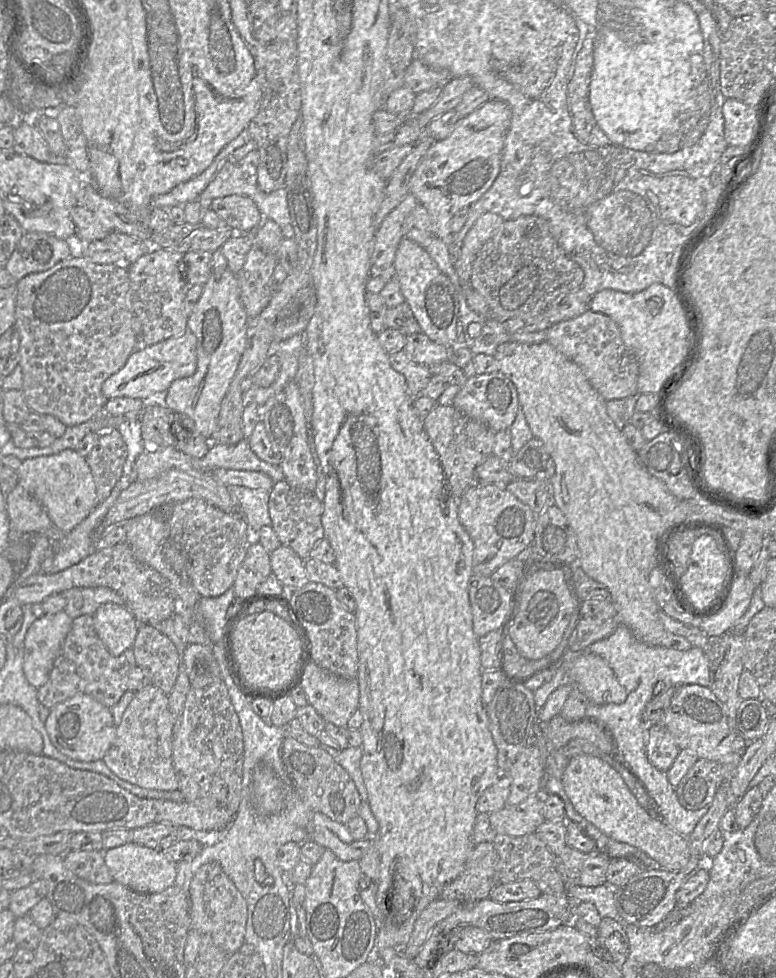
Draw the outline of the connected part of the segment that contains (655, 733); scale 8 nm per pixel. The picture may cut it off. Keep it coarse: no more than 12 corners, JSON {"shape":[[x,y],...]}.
{"shape":[[660,723],[649,729],[647,757],[667,772],[680,752]]}

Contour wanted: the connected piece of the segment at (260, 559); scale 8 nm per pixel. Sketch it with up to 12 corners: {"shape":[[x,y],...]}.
{"shape":[[252,543],[232,586],[253,594],[271,573],[270,553]]}

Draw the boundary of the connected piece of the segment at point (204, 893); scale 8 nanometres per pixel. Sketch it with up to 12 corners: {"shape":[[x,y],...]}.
{"shape":[[218,862],[189,887],[190,929],[228,955],[245,942],[247,904]]}

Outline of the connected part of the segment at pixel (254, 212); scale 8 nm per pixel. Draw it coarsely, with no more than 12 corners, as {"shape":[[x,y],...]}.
{"shape":[[229,195],[210,208],[237,233],[253,233],[261,213],[249,197]]}

